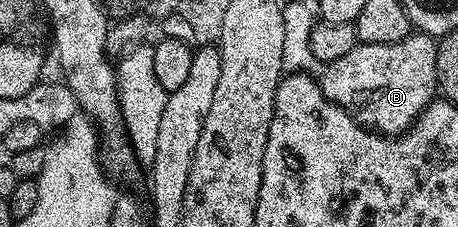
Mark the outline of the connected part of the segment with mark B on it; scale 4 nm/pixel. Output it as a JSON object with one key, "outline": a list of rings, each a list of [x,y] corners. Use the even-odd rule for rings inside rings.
{"outline":[[[413,31],[399,43],[371,43],[370,45],[358,43],[354,49],[347,51],[347,55],[328,62],[320,70],[319,84],[323,95],[327,95],[331,103],[343,107],[365,128],[386,135],[404,133],[417,120],[417,116],[438,96],[437,41],[428,33]]]}

